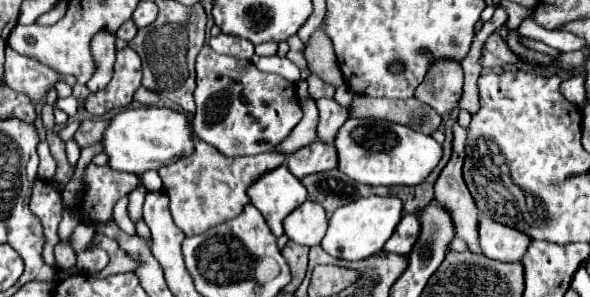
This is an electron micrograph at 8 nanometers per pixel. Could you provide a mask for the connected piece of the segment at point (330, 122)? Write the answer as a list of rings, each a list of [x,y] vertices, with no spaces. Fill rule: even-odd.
[[[317,99],[319,109],[319,139],[325,143],[335,141],[335,133],[341,129],[341,125],[349,119],[349,109],[339,105],[335,99]]]

